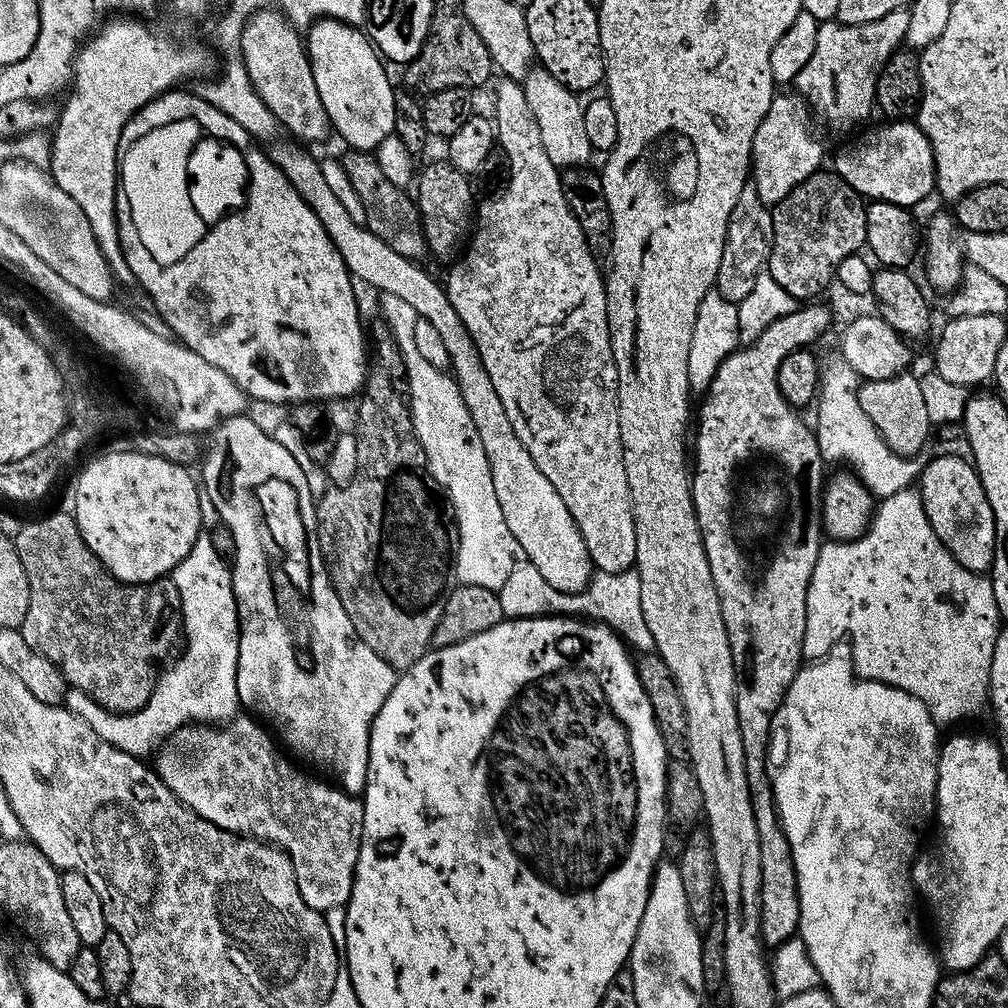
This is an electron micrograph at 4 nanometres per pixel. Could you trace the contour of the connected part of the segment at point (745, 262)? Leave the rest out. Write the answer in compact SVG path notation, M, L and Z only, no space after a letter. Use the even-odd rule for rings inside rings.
M747 187L745 195L740 196L738 204L731 211L725 248L722 252L717 280L714 283L715 291L718 291L734 305L739 305L740 302L744 301L746 296L756 289L756 281L759 280L763 266L767 261L772 240L773 220L771 215L766 214L765 205L757 199L755 188ZM751 218L758 219L758 226L749 224Z

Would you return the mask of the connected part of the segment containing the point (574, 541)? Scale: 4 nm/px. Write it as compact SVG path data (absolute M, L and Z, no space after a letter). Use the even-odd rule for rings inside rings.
M310 194L305 200L322 222L323 229L334 242L349 273L359 283L362 281L382 294L395 294L409 303L413 313L417 317L423 316L421 319L434 328L442 339L449 356L453 379L459 386L459 393L462 394L466 408L470 410L470 416L486 452L487 462L490 463L498 506L502 507L506 526L522 546L525 559L534 565L554 590L563 593L583 592L594 574L594 565L586 550L585 540L577 530L577 524L570 518L565 502L559 497L550 480L535 465L530 452L514 433L510 418L507 417L502 400L482 364L477 347L474 346L465 323L454 310L445 287L420 268L419 263L390 250L390 246L373 232L352 222L348 211L338 198L329 194L321 195Z

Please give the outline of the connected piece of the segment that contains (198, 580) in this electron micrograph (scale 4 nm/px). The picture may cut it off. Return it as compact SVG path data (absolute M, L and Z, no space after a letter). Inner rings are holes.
M208 534L200 535L190 554L186 554L186 558L182 558L182 562L172 569L170 578L174 586L178 586L180 595L184 653L180 657L177 655L161 671L146 706L131 714L117 714L100 707L85 692L76 692L74 696L77 709L89 708L96 712L95 720L86 710L81 711L82 722L86 722L86 726L90 726L90 730L97 732L103 740L115 748L121 748L123 752L131 752L133 756L143 757L144 748L150 747L159 736L167 737L177 728L191 725L191 720L228 722L238 712L236 671L240 619L228 589L225 560L218 558L217 541L212 541Z

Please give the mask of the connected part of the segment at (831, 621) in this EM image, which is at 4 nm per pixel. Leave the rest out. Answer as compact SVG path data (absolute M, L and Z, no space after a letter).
M915 487L903 488L898 494L883 497L875 505L872 522L868 529L856 540L828 540L821 543L818 550L818 562L814 562L814 574L810 574L810 586L806 590L806 634L805 639L838 638L848 640L852 647L850 659L854 671L862 680L877 680L883 684L894 686L898 690L906 690L914 698L918 698L930 710L930 718L934 718L937 726L952 724L955 720L964 720L967 716L976 716L985 711L989 703L988 683L990 682L990 666L994 662L994 642L1000 632L1002 621L1000 611L994 602L994 590L991 579L979 572L966 570L948 553L946 546L934 534L930 522L924 513L924 503L920 500L919 491Z

